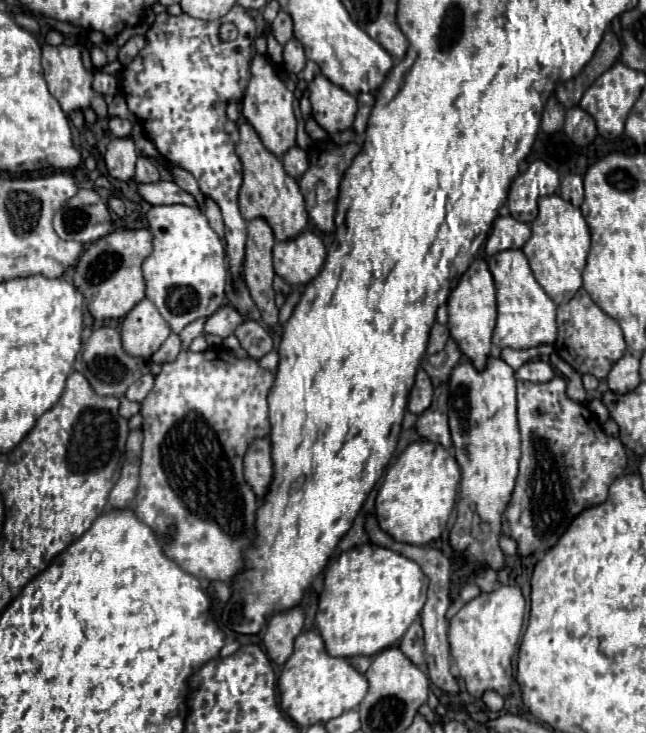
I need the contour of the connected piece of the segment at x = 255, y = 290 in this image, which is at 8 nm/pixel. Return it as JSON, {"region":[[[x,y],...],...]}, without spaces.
{"region":[[[256,217],[248,223],[248,241],[246,241],[246,255],[244,255],[244,277],[246,287],[256,301],[262,319],[268,327],[280,327],[278,309],[274,305],[274,289],[272,289],[272,247],[276,239],[272,235],[270,225]]]}

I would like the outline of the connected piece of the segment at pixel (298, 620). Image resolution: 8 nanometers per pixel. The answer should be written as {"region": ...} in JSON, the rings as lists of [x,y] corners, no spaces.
{"region":[[[296,605],[288,611],[274,613],[270,617],[264,633],[264,647],[268,651],[268,657],[276,665],[282,665],[292,655],[294,639],[302,631],[302,625],[304,625],[302,605]]]}

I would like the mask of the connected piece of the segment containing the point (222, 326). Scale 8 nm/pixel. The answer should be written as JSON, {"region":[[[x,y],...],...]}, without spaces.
{"region":[[[224,305],[220,307],[208,321],[206,321],[206,333],[218,335],[222,339],[226,339],[228,335],[234,333],[234,329],[244,321],[244,315],[240,315],[234,307]]]}

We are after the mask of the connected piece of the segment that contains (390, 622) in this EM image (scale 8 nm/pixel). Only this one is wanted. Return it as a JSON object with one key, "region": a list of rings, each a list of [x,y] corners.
{"region":[[[364,543],[344,551],[326,569],[316,627],[332,657],[376,655],[402,639],[426,603],[428,579],[420,565],[386,547]]]}

